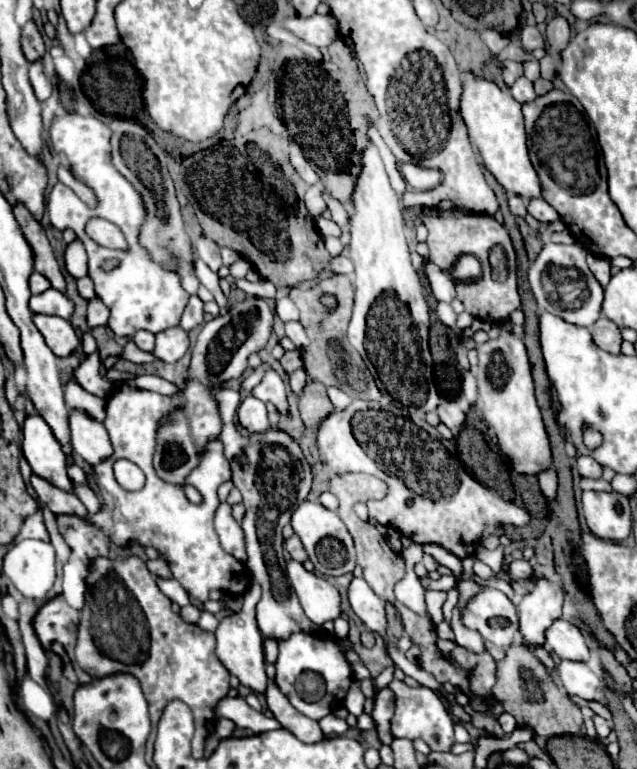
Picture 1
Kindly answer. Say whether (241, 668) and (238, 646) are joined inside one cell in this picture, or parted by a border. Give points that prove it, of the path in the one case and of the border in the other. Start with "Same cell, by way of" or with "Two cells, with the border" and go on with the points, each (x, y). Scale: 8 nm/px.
Same cell, by way of (239, 657)

